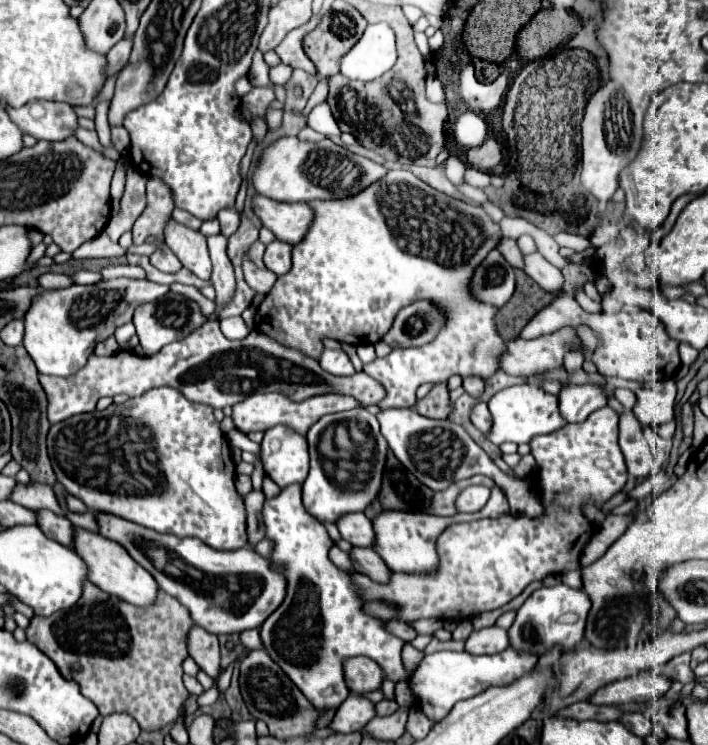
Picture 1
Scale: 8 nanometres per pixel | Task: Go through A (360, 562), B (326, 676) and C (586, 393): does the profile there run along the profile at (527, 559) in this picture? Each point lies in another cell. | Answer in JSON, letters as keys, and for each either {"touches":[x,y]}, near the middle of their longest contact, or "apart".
{"A":{"touches":[374,580]},"B":{"touches":[358,585]},"C":{"touches":[588,416]}}

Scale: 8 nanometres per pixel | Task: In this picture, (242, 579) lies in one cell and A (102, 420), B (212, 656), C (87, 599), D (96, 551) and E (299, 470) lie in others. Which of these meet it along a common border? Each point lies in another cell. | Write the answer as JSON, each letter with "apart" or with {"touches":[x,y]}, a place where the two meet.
{"A":{"touches":[168,532]},"B":{"touches":[206,629]},"C":{"touches":[181,604]},"D":{"touches":[132,559]},"E":"apart"}

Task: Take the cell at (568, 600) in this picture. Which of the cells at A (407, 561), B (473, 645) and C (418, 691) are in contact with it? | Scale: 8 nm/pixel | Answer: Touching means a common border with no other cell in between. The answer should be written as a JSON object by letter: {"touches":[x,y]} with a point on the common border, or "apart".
{"A":"apart","B":{"touches":[508,636]},"C":{"touches":[524,650]}}

